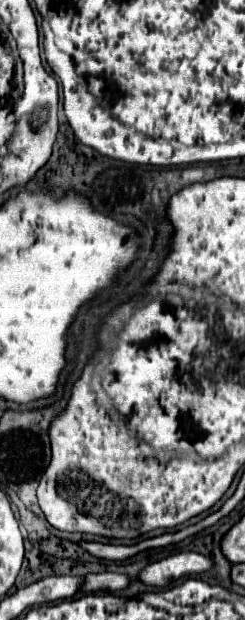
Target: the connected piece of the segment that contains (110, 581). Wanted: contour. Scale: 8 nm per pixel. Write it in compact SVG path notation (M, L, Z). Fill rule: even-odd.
M102 572L102 574L88 574L84 582L84 592L116 592L128 588L130 578L126 574Z

